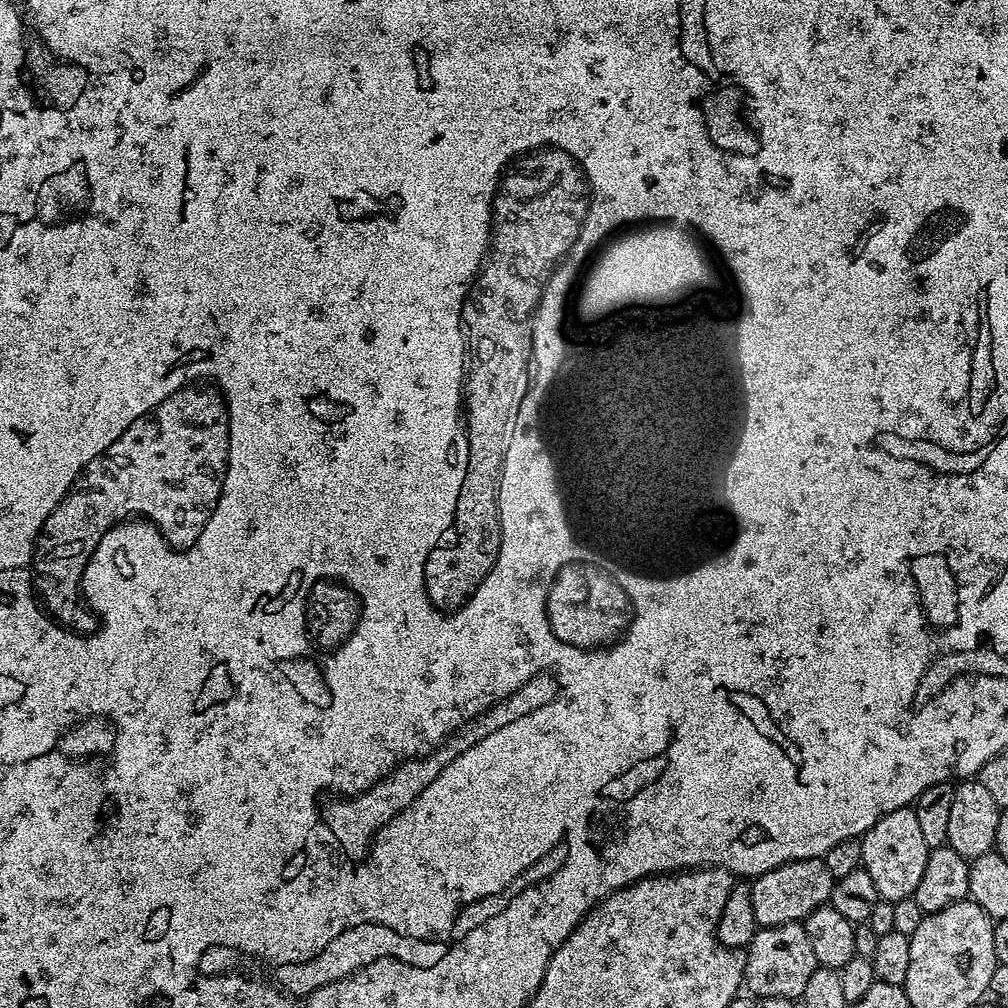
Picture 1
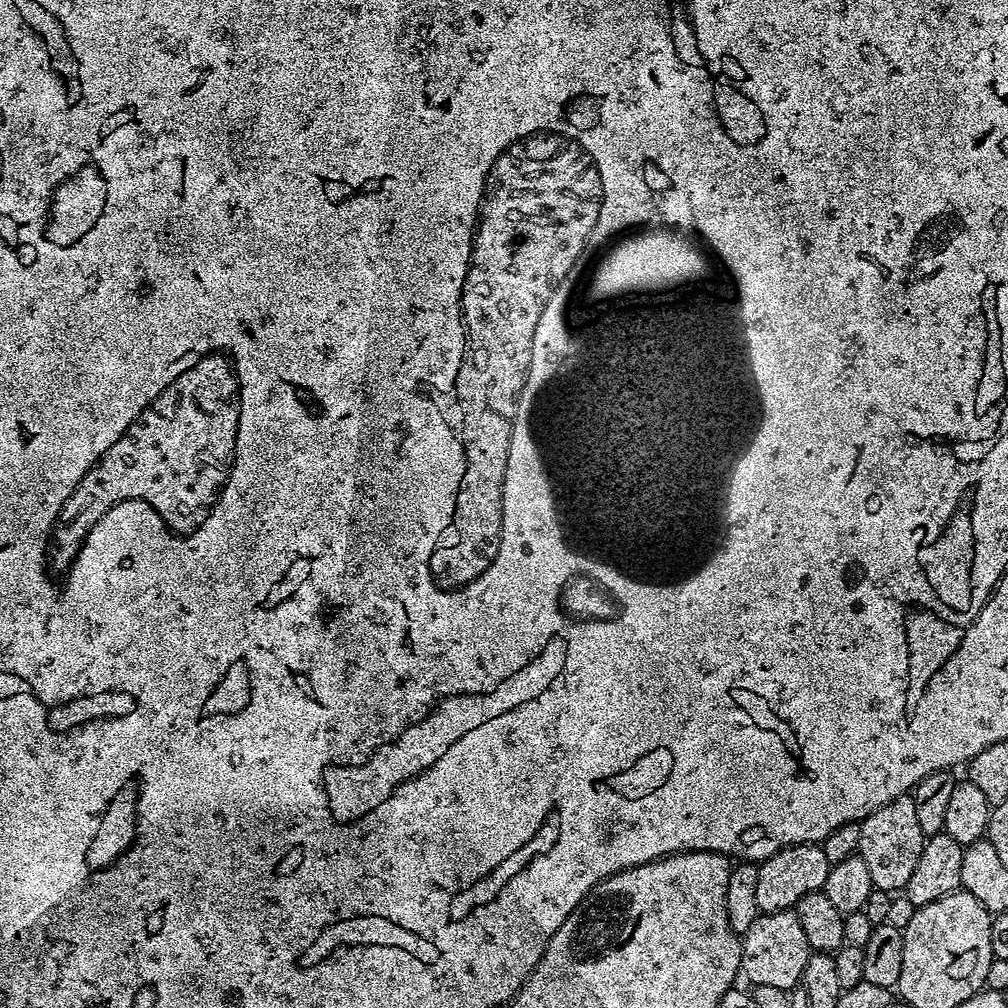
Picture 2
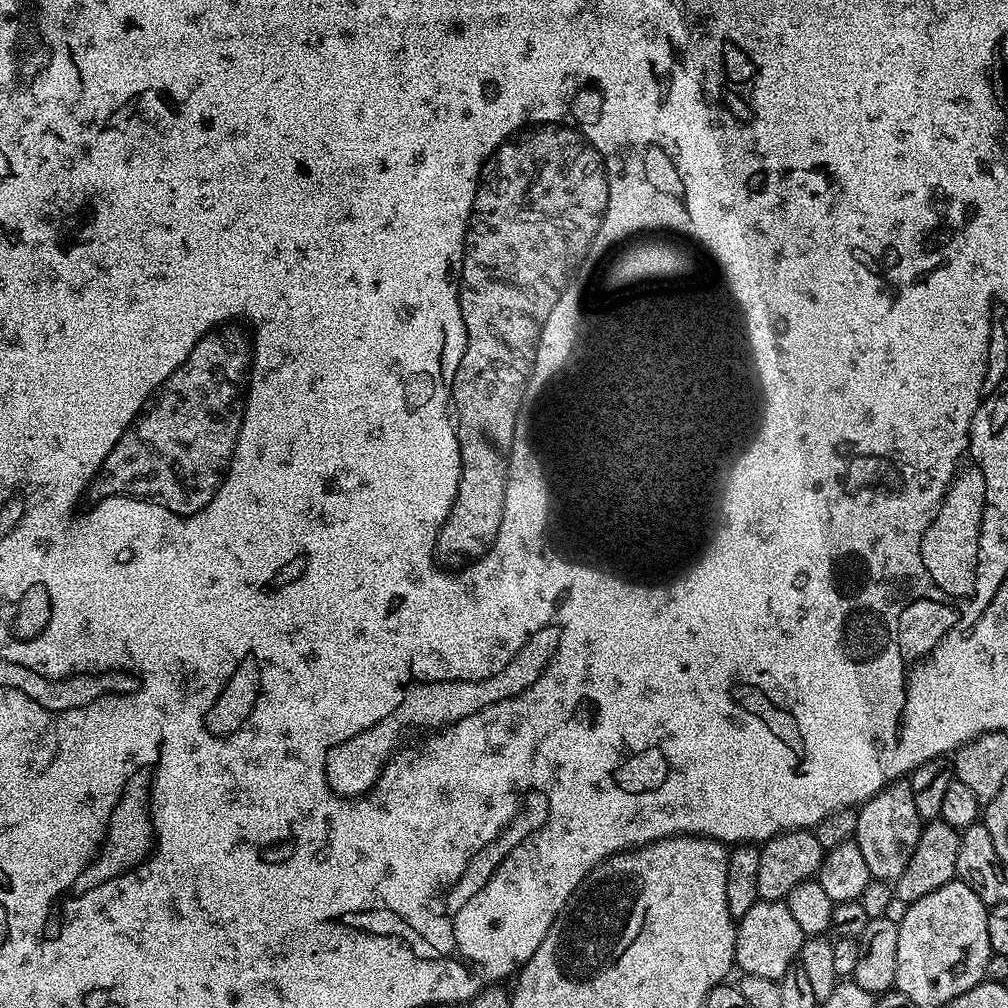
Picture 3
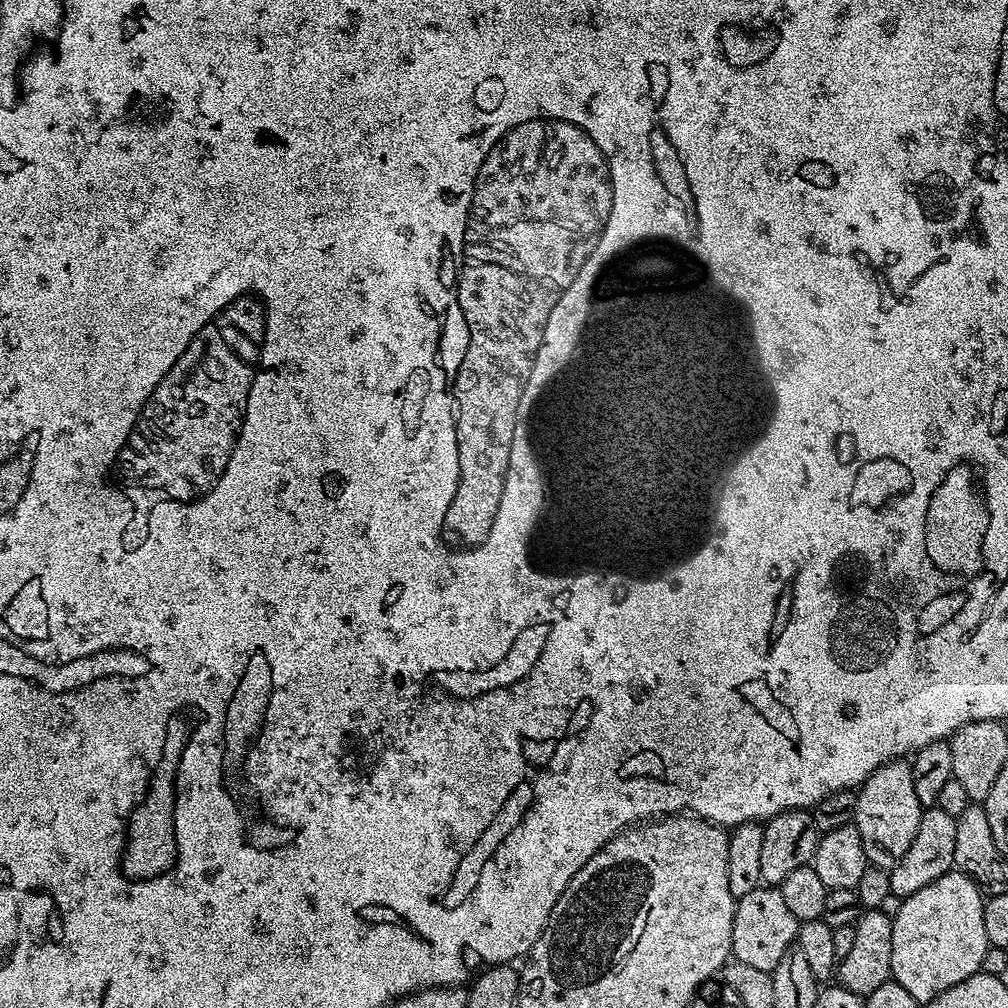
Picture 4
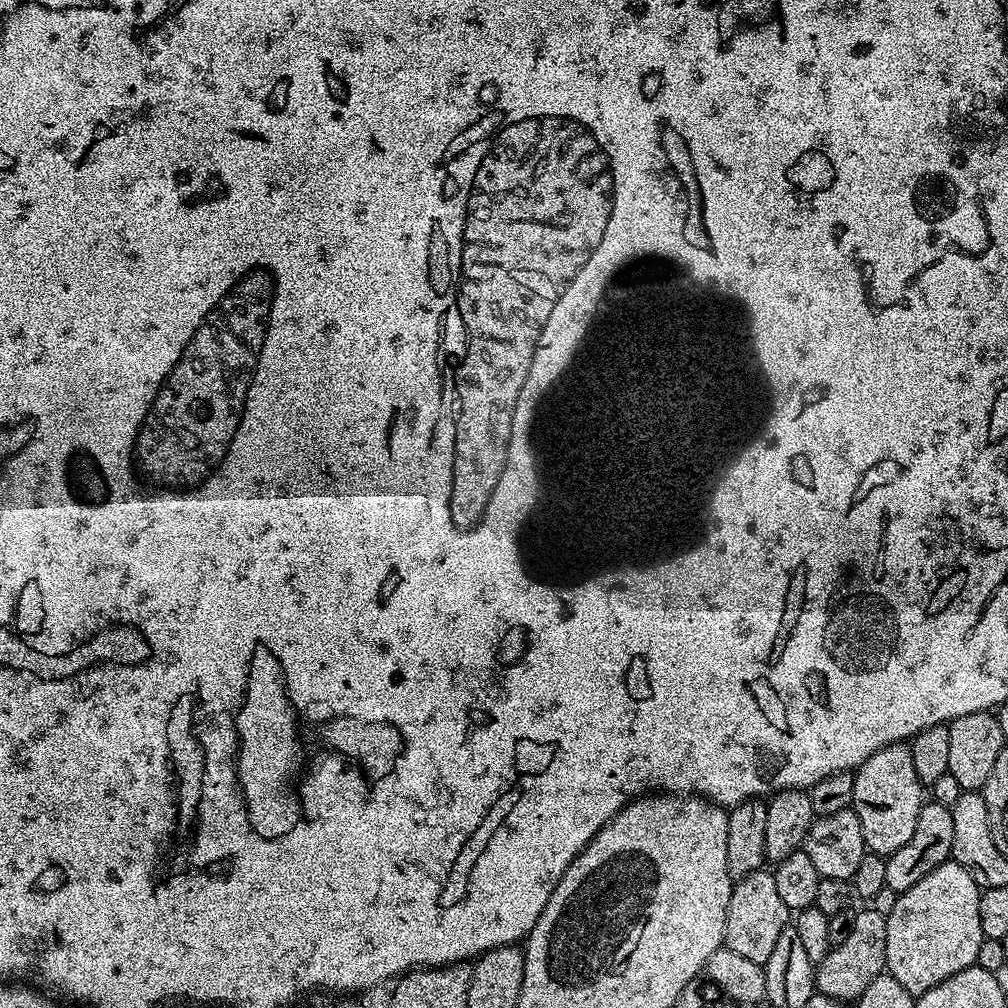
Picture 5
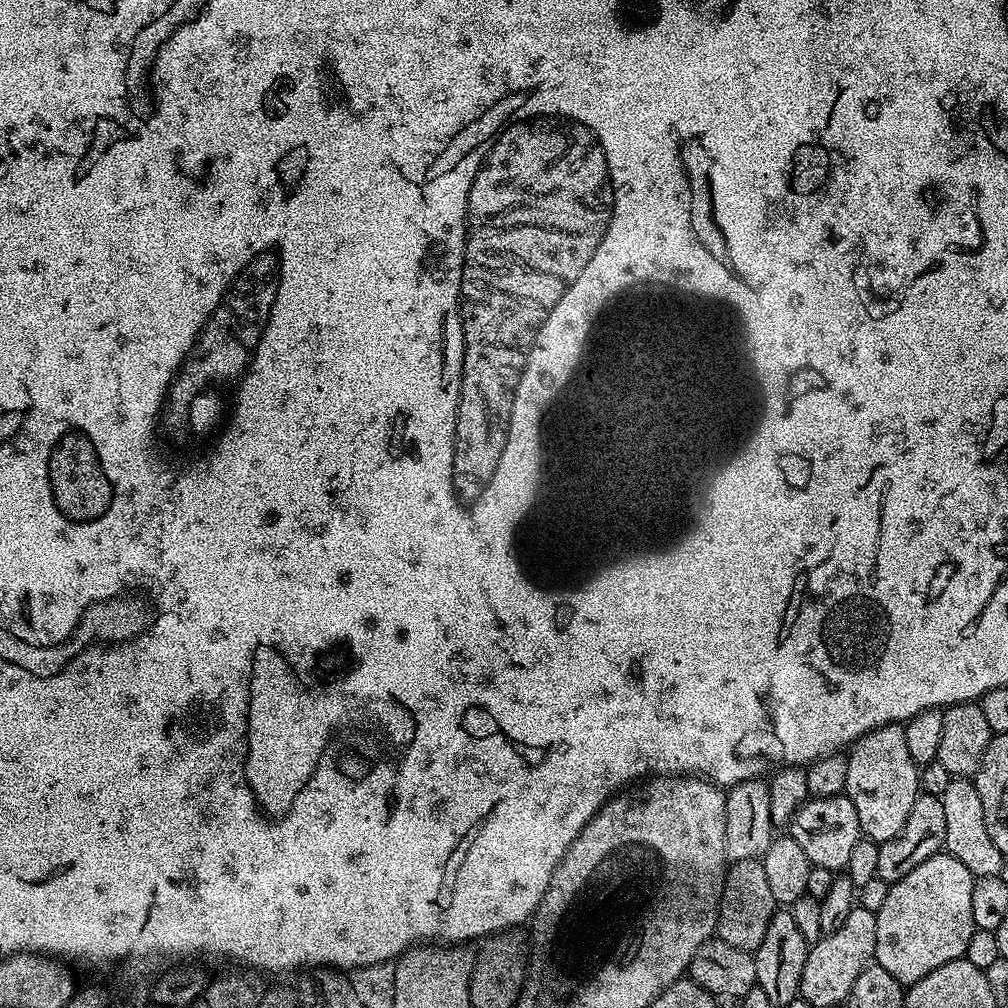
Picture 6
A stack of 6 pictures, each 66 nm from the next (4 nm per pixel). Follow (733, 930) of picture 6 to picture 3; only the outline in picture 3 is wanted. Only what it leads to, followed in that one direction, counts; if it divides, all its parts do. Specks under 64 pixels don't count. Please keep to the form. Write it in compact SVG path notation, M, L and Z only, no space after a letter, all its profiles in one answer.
M757 899L746 914L738 918L736 925L736 963L737 969L741 968L744 976L757 976L758 978L770 978L779 982L788 973L788 969L797 963L800 951L806 937L798 922L794 922L794 914L790 914L787 903L784 900Z

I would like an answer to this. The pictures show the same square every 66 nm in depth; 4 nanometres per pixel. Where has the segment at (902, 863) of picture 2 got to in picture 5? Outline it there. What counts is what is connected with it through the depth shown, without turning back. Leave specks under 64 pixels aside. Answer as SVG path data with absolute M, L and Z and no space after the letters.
M907 743L882 746L855 769L850 807L858 814L858 822L862 822L864 847L873 856L893 856L910 842L920 807L925 803L926 788L914 771L914 758L910 758Z

